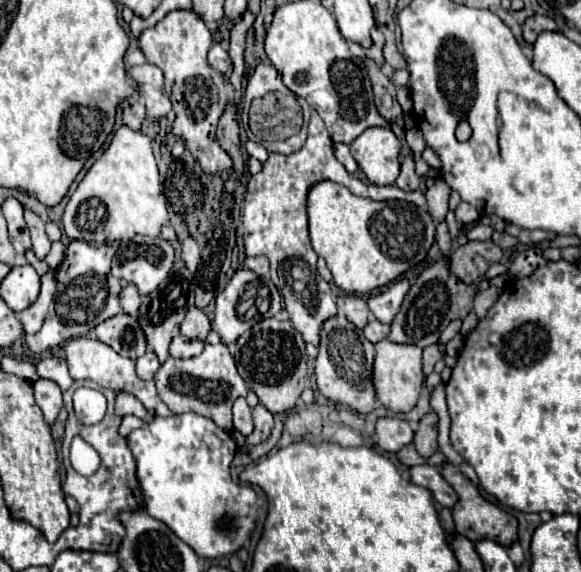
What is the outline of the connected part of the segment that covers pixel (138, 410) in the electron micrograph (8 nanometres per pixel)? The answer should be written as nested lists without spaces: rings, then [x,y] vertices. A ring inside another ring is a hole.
[[[119,392],[119,394],[117,394],[115,412],[117,412],[117,416],[133,414],[133,416],[139,416],[141,420],[145,420],[145,422],[153,420],[153,416],[145,410],[145,406],[143,406],[135,396],[131,396],[131,394],[123,394],[123,392]]]

